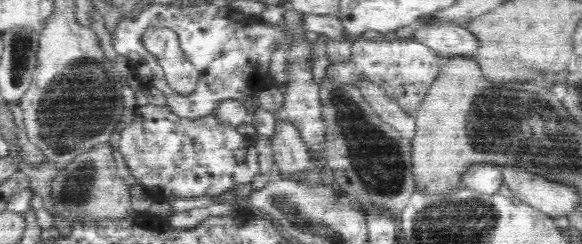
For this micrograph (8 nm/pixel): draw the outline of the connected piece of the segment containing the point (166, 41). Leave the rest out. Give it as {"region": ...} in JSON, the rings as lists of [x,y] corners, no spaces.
{"region":[[[151,27],[142,36],[143,46],[164,71],[165,89],[187,95],[196,89],[198,70],[187,61],[177,33],[167,27]]]}

